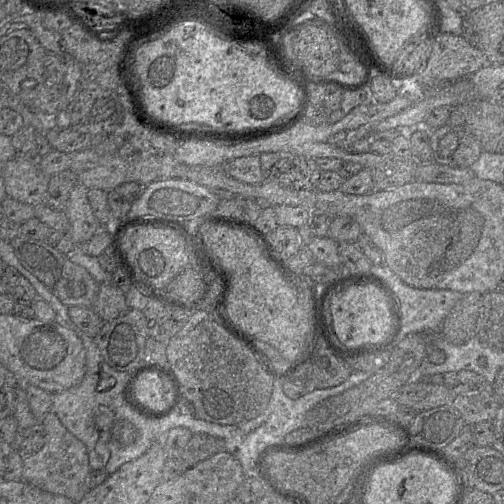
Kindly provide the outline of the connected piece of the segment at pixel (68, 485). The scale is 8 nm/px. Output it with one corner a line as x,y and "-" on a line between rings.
52,411
41,421
46,433
46,442
38,453
24,457
22,479
37,488
65,496
76,503
91,489
89,474
92,469
89,464
88,450
85,444
74,436

